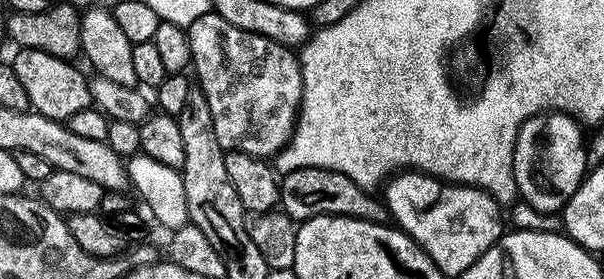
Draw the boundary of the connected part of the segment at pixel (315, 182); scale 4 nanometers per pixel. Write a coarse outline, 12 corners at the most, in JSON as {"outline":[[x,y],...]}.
{"outline":[[283,172],[279,206],[297,221],[341,215],[389,222],[388,208],[346,173]]}

